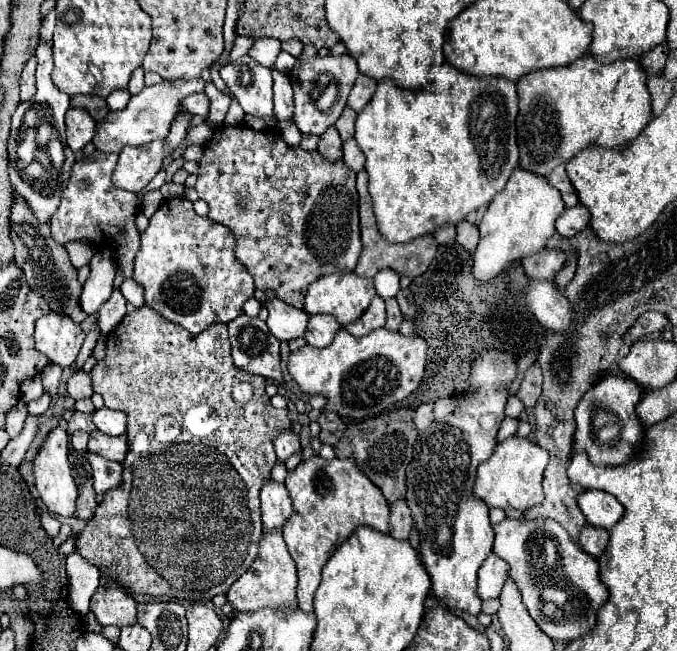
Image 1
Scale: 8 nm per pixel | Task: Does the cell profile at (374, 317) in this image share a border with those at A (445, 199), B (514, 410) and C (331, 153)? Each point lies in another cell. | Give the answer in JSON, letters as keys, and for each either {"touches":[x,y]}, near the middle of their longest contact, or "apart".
{"A":"apart","B":"apart","C":"apart"}

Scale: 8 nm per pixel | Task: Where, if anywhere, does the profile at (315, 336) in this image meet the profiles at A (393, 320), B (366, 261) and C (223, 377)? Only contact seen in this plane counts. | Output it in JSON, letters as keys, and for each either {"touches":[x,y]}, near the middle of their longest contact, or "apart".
{"A":"apart","B":"apart","C":"apart"}

